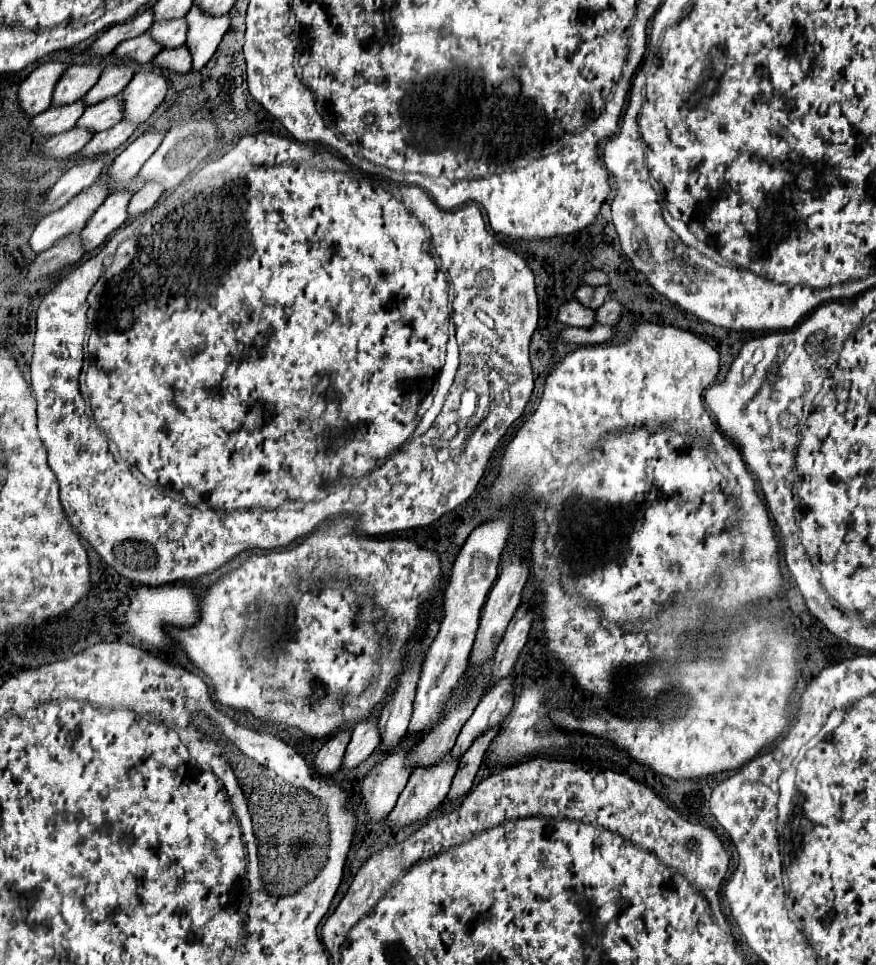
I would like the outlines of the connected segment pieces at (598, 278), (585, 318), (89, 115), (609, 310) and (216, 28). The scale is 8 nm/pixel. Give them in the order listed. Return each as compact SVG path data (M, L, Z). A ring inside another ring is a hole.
M590 270L590 272L586 272L582 276L582 282L590 284L590 286L602 286L602 284L608 282L608 276L604 272L600 272L600 270Z
M570 300L570 302L564 302L560 308L558 308L558 322L566 324L566 326L578 326L578 328L584 328L584 326L594 326L594 310L582 306L580 302L576 300Z
M114 96L110 100L102 100L86 108L76 126L96 134L96 132L104 132L106 128L112 128L112 124L118 124L120 120L122 120L122 100L120 96Z
M610 300L610 302L604 302L598 310L596 310L596 324L602 324L602 326L616 326L618 320L620 320L620 304L616 300Z
M192 6L186 16L188 36L186 48L192 54L192 70L200 70L214 56L222 36L230 26L230 18L226 16L206 16L202 10Z

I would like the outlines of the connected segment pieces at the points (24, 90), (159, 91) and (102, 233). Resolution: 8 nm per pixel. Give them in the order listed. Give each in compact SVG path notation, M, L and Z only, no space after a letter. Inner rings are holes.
M60 62L40 64L20 86L18 90L18 106L26 116L36 116L50 108L52 90L66 70Z
M152 70L138 72L128 88L122 90L124 100L124 120L132 120L134 124L142 124L148 116L158 108L168 90L168 80Z
M118 190L108 194L104 204L100 204L100 208L94 212L94 216L80 232L80 236L84 236L84 252L96 250L114 230L118 230L128 220L126 206L130 198L132 192L128 190Z

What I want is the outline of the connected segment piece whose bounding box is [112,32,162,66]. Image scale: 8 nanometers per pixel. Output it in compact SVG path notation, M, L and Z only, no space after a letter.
M146 32L144 36L132 38L132 40L124 40L124 44L118 44L116 50L112 52L114 58L122 60L122 62L134 62L138 66L148 64L162 48L152 40L150 32Z

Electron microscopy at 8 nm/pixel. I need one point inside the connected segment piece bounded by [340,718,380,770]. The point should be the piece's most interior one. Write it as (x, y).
(365, 738)

